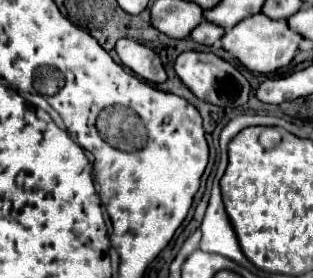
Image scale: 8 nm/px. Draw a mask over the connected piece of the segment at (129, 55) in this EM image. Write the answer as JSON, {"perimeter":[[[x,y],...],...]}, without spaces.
{"perimeter":[[[122,38],[116,42],[116,52],[118,52],[122,64],[128,66],[140,78],[154,82],[154,84],[160,84],[166,80],[166,72],[164,72],[164,66],[162,66],[162,60],[158,58],[158,54],[154,50],[142,46],[140,42]]]}

